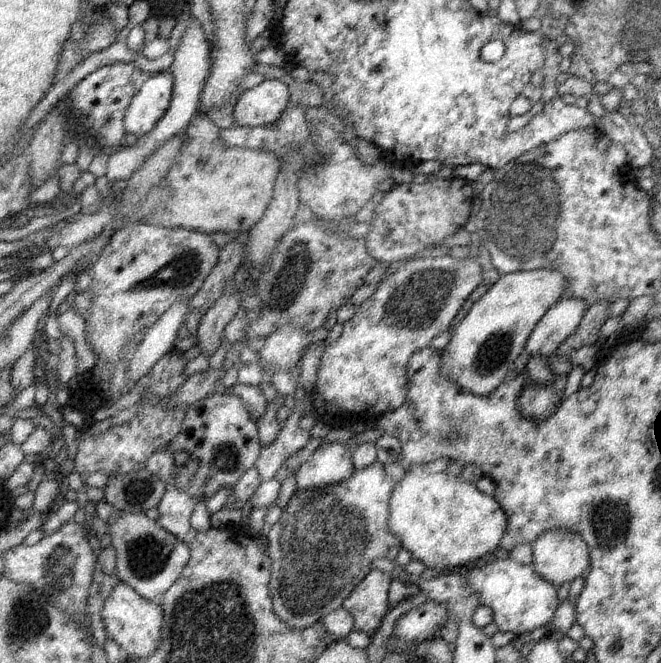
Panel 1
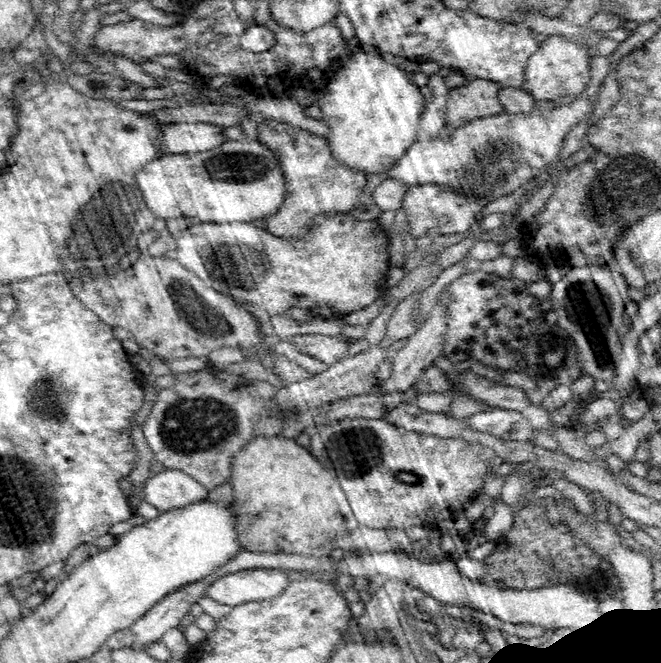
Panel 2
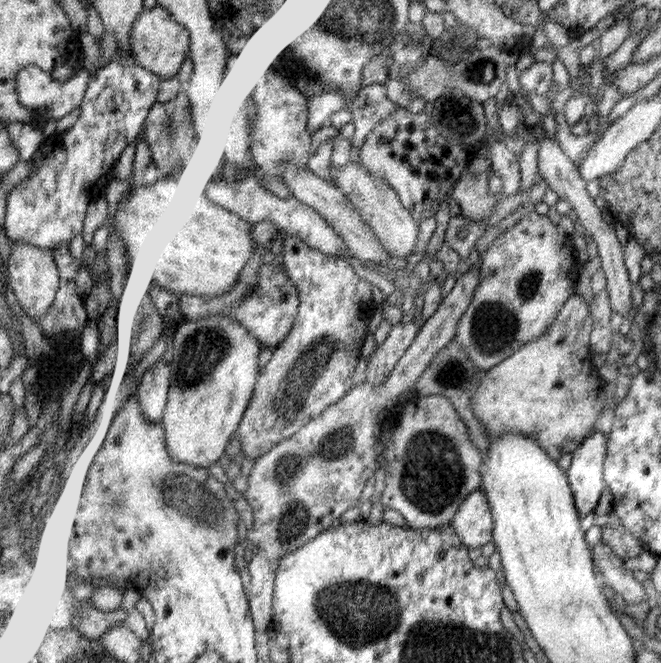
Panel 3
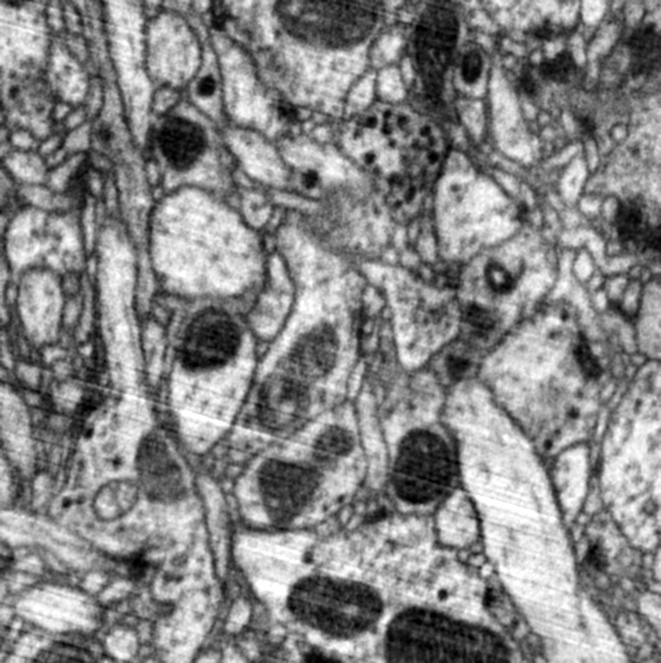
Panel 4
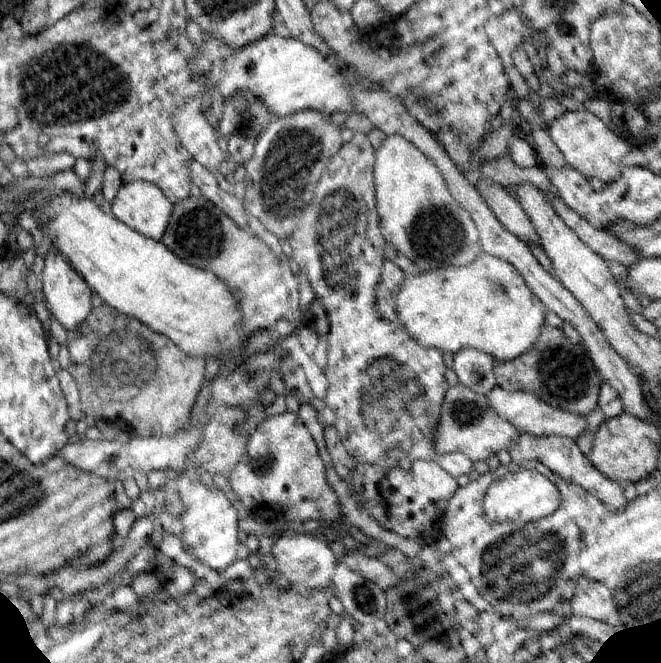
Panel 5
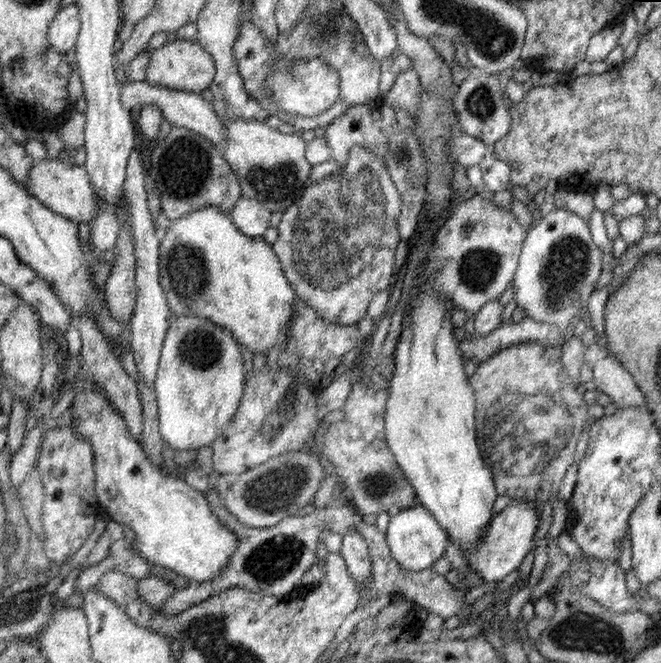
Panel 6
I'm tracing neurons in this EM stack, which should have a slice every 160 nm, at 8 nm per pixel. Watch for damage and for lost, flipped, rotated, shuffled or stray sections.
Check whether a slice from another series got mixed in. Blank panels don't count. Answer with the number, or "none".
none

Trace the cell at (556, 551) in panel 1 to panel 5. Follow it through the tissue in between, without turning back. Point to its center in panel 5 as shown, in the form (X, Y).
(588, 145)

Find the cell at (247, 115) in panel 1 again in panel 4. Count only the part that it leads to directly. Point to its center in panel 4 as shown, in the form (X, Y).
(456, 521)

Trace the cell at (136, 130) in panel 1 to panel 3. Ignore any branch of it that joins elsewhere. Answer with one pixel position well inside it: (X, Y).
(586, 479)

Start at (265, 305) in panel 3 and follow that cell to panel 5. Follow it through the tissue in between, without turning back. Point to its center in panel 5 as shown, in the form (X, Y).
(390, 277)

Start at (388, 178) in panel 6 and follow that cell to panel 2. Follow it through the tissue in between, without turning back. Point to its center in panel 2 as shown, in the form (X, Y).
(342, 267)

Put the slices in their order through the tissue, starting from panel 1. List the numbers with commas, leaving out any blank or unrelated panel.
1, 2, 3, 4, 5, 6

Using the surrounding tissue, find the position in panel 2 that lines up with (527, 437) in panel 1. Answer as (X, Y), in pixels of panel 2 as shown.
(262, 85)

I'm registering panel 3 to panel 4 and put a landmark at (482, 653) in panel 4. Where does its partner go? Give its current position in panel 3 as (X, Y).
(490, 657)

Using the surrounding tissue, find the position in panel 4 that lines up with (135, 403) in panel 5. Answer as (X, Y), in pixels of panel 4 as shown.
(561, 359)

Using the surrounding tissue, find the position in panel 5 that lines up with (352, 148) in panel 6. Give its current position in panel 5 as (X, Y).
(432, 485)

